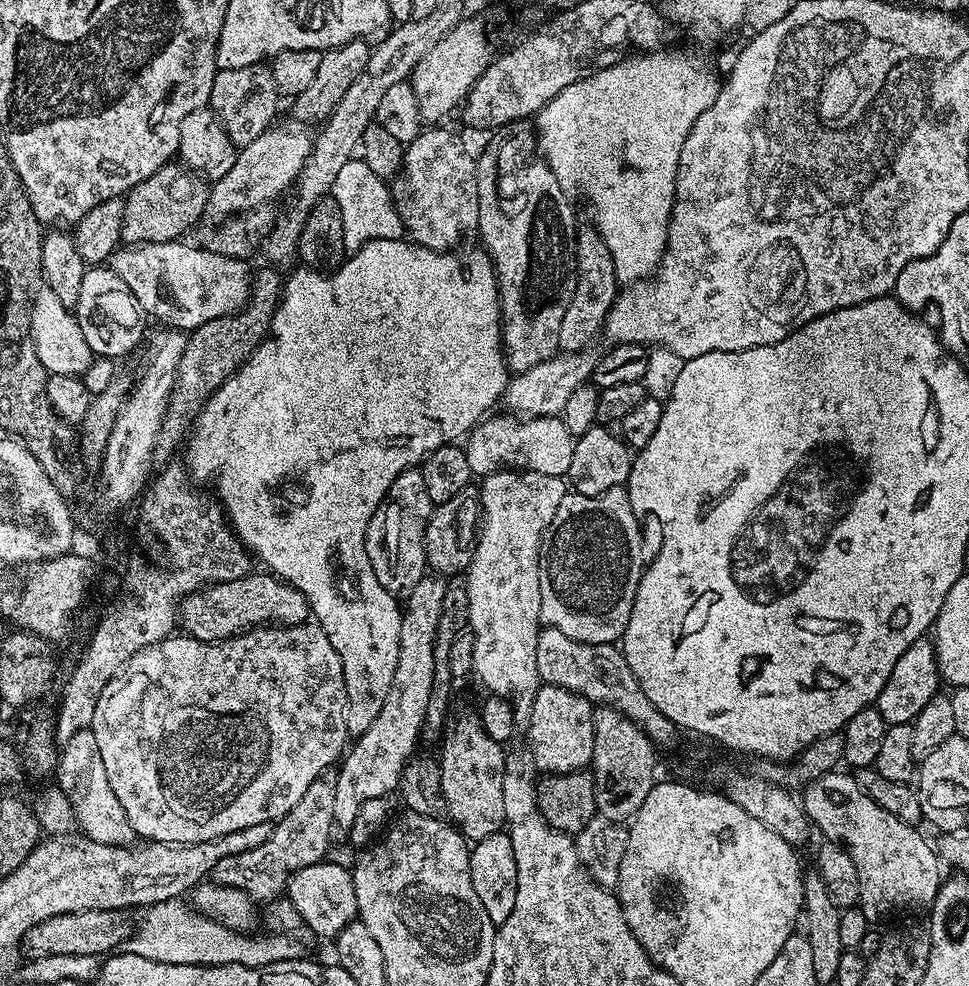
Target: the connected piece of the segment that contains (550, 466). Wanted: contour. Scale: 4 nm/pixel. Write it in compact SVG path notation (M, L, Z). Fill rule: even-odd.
M492 414L481 420L466 437L464 453L470 462L473 477L483 478L489 476L491 472L505 470L541 472L567 477L574 432L563 424L560 416L513 418L508 414L496 415Z

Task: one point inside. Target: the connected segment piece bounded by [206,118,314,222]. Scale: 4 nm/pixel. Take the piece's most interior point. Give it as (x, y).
(265, 169)

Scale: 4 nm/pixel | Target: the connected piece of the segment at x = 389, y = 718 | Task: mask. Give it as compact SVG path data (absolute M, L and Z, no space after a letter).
M426 574L418 582L418 586L414 586L414 590L410 590L406 594L406 599L402 604L402 611L400 617L402 618L402 634L398 634L398 666L394 666L394 680L390 682L390 690L386 693L386 702L382 702L382 710L378 713L378 718L374 718L374 722L370 725L370 730L363 732L361 736L355 737L354 743L356 744L347 749L343 753L342 759L339 761L338 769L340 773L337 774L336 780L332 784L334 790L334 812L332 819L335 827L340 830L346 830L354 822L354 818L358 816L358 810L362 806L362 802L368 802L370 798L378 798L379 796L388 796L395 793L400 786L400 775L406 765L408 765L410 757L417 751L416 739L419 741L422 736L422 729L424 726L424 719L426 718L426 706L430 704L430 698L432 697L432 686L434 680L434 674L436 673L436 663L434 662L434 638L436 637L438 630L438 617L442 614L442 598L446 598L446 590L448 584L445 577L439 574Z

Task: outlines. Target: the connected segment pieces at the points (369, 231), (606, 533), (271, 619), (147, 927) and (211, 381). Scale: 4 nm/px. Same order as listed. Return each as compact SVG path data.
M353 158L338 170L338 178L334 178L331 195L338 202L338 210L342 210L342 238L345 253L355 254L366 242L371 240L399 240L405 235L404 219L396 209L393 197L388 196L385 181L362 158Z
M627 487L587 496L569 491L540 540L540 623L587 644L616 644L623 637L645 557L640 557L640 524Z
M253 570L247 576L234 578L230 582L207 585L188 593L178 604L179 627L181 624L184 627L181 629L195 640L211 644L239 636L249 628L303 624L309 616L310 609L304 593L264 570Z
M180 898L153 904L144 914L134 928L134 951L142 958L164 960L167 964L241 964L264 968L275 960L301 955L299 946L288 936L244 936L248 934L194 914Z
M267 267L253 275L252 295L239 312L232 316L211 319L210 322L203 323L187 335L184 352L179 360L175 385L157 434L155 459L170 457L179 442L181 445L205 401L220 388L222 382L228 380L240 368L249 354L271 331L272 316L276 312L282 276L276 273L279 271L275 267Z

